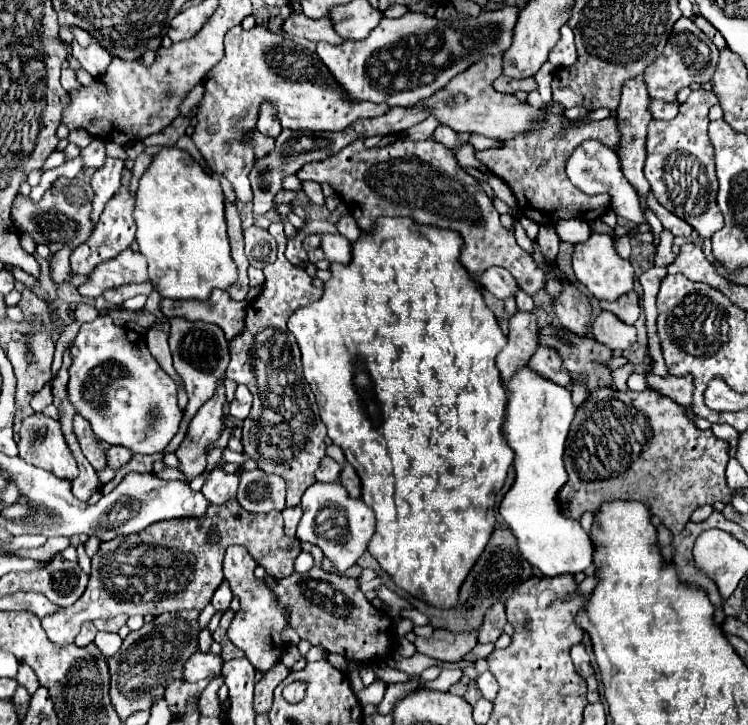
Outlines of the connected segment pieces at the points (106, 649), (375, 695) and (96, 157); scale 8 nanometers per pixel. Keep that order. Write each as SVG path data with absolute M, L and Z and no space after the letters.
M97 632L97 636L95 636L95 644L97 644L99 650L103 652L103 656L109 658L109 656L113 656L113 654L121 648L121 638L119 638L119 634Z
M375 678L375 682L367 688L363 688L357 698L361 704L379 704L383 700L383 694L385 694L385 688L387 688L387 682L381 680L381 678Z
M93 140L87 148L81 150L79 158L83 160L83 166L91 166L91 168L101 168L105 162L105 142L103 140Z

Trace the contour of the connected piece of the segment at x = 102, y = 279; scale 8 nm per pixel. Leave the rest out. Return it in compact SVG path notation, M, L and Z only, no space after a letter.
M131 248L123 250L115 258L103 262L89 274L89 282L79 288L79 292L87 298L101 296L107 288L123 286L123 284L141 284L147 282L147 262L141 252L133 252Z

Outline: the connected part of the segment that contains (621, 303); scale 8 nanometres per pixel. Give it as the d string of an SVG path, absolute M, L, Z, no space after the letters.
M635 290L623 294L621 298L617 298L615 302L601 302L603 310L613 312L617 318L621 318L625 324L635 324L635 320L639 318L641 306L639 306L639 296Z

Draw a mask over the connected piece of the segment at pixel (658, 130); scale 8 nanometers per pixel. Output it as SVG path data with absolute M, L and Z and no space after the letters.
M693 90L687 102L681 104L679 114L669 122L651 120L647 134L647 162L645 178L661 206L683 218L703 240L709 240L723 228L723 214L717 206L717 176L713 146L707 136L709 108L717 104L713 92Z

